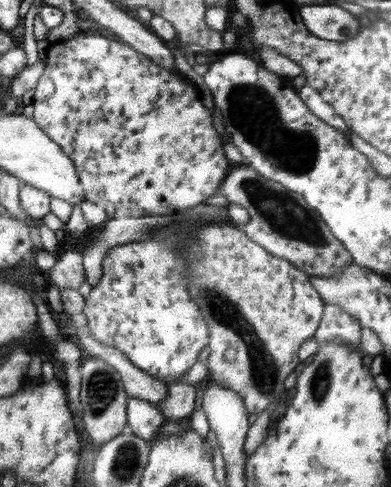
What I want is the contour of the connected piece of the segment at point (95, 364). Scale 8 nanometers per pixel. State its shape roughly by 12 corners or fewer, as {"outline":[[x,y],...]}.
{"outline":[[82,364],[80,400],[92,446],[127,431],[120,374]]}

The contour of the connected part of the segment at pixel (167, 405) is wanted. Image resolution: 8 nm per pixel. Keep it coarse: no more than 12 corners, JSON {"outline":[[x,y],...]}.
{"outline":[[172,381],[157,406],[165,418],[192,415],[195,385]]}

